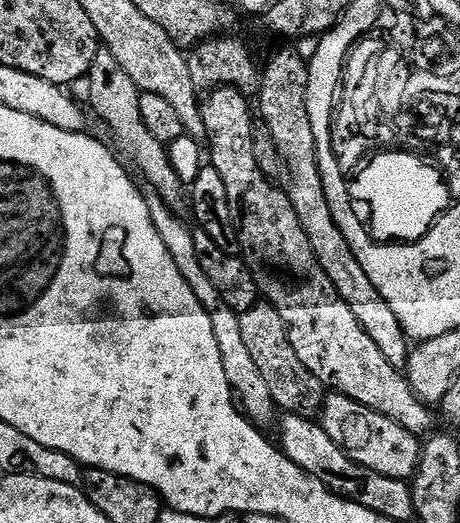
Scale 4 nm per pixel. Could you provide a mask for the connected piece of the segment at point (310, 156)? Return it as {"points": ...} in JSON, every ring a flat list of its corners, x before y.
{"points":[[292,47,275,53,270,58,269,65,266,68,264,65,261,72,259,101,261,100,262,113,260,112,260,115,271,130,271,138,275,138,275,146,279,149,279,158,283,169,279,180,284,187,287,198,291,198,291,206,295,206,295,214,299,217,299,226,303,226,303,234,307,234,307,242,311,242,311,250,315,250,315,258,319,258,319,266,323,266,323,274,327,274,327,278,331,278,331,286,335,286,335,290,339,290,339,298,343,298,343,302,347,302,351,314,355,314,359,326,363,326,363,330,367,330,371,342,375,342,375,346,379,346,383,358,387,358,387,362,391,362,391,366,401,370,404,369,409,360,411,341,405,335,405,328,399,322,399,318,395,318,395,310,391,310,391,306,387,306,387,298,383,298,383,294,379,294,379,290,375,290,375,282,371,282,371,278,367,278,367,270,363,270,363,266,359,266,359,258,355,258,355,250,351,250,347,238,343,238,343,230,339,230,339,226,331,214,331,206,327,202,327,194,319,170,315,130,311,130,311,118,307,110,305,95,308,85,308,63,303,58,299,58,299,54]]}

